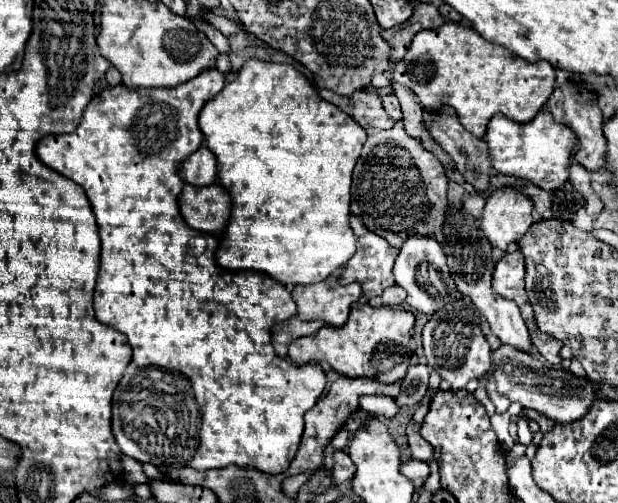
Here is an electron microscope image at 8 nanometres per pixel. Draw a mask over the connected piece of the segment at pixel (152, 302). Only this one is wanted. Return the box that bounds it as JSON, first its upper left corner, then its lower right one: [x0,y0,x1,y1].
[35,67,327,475]

